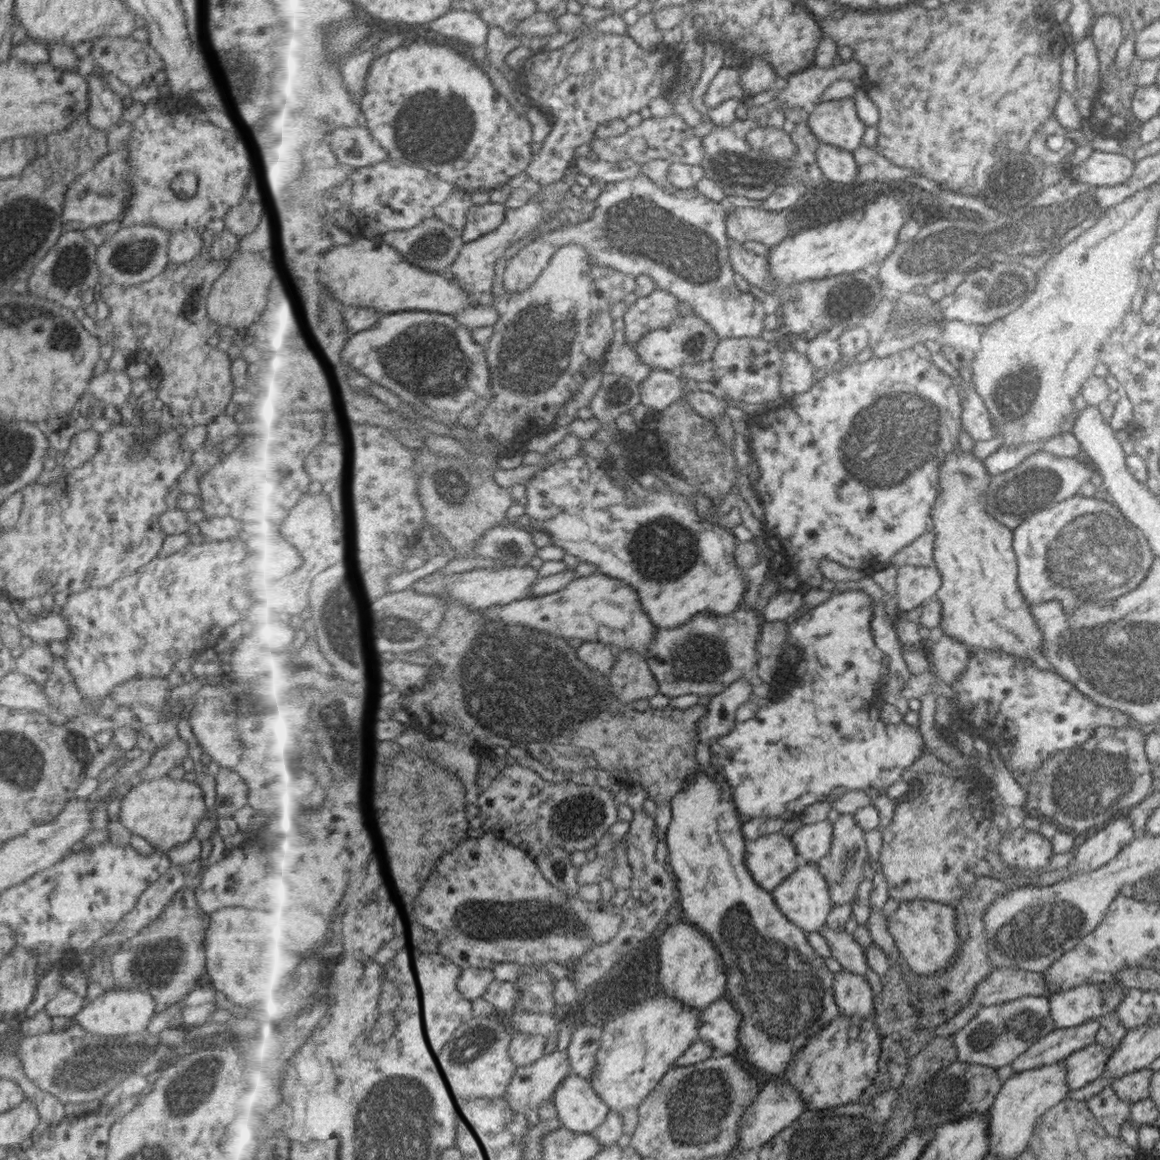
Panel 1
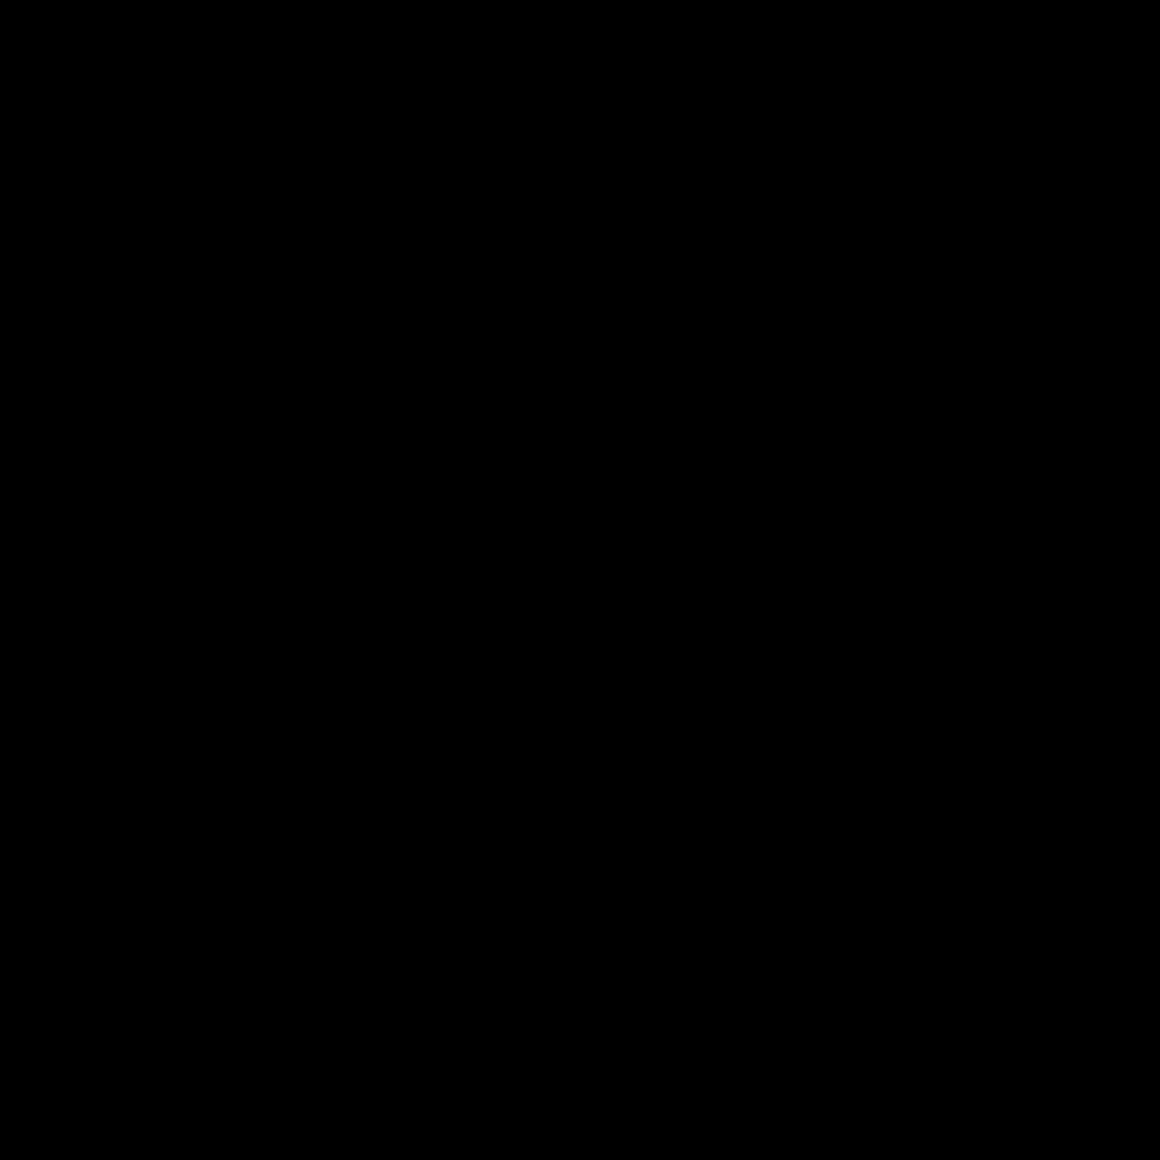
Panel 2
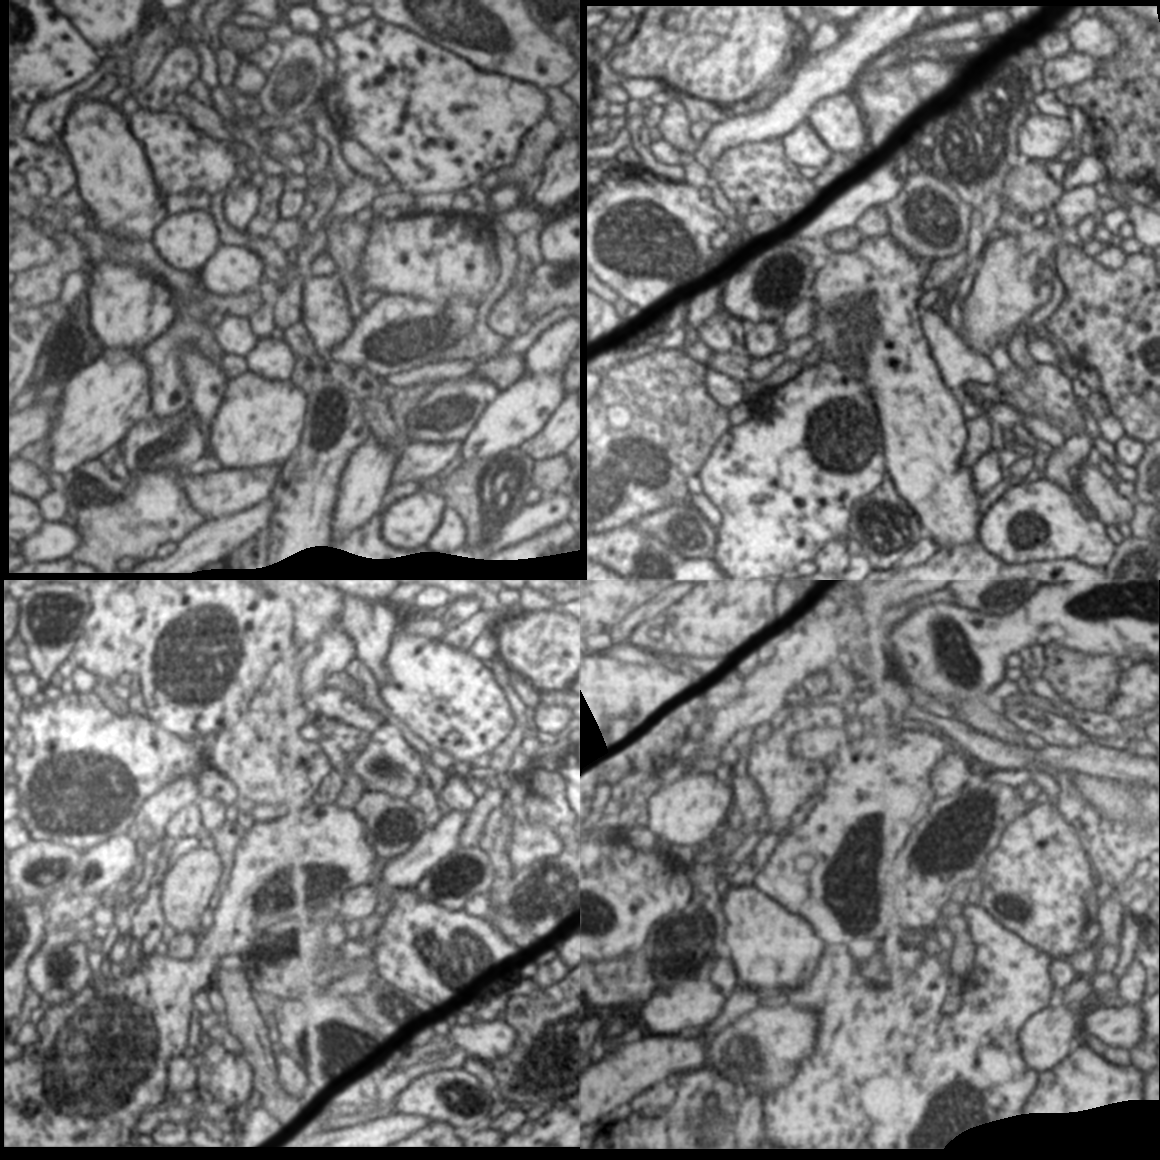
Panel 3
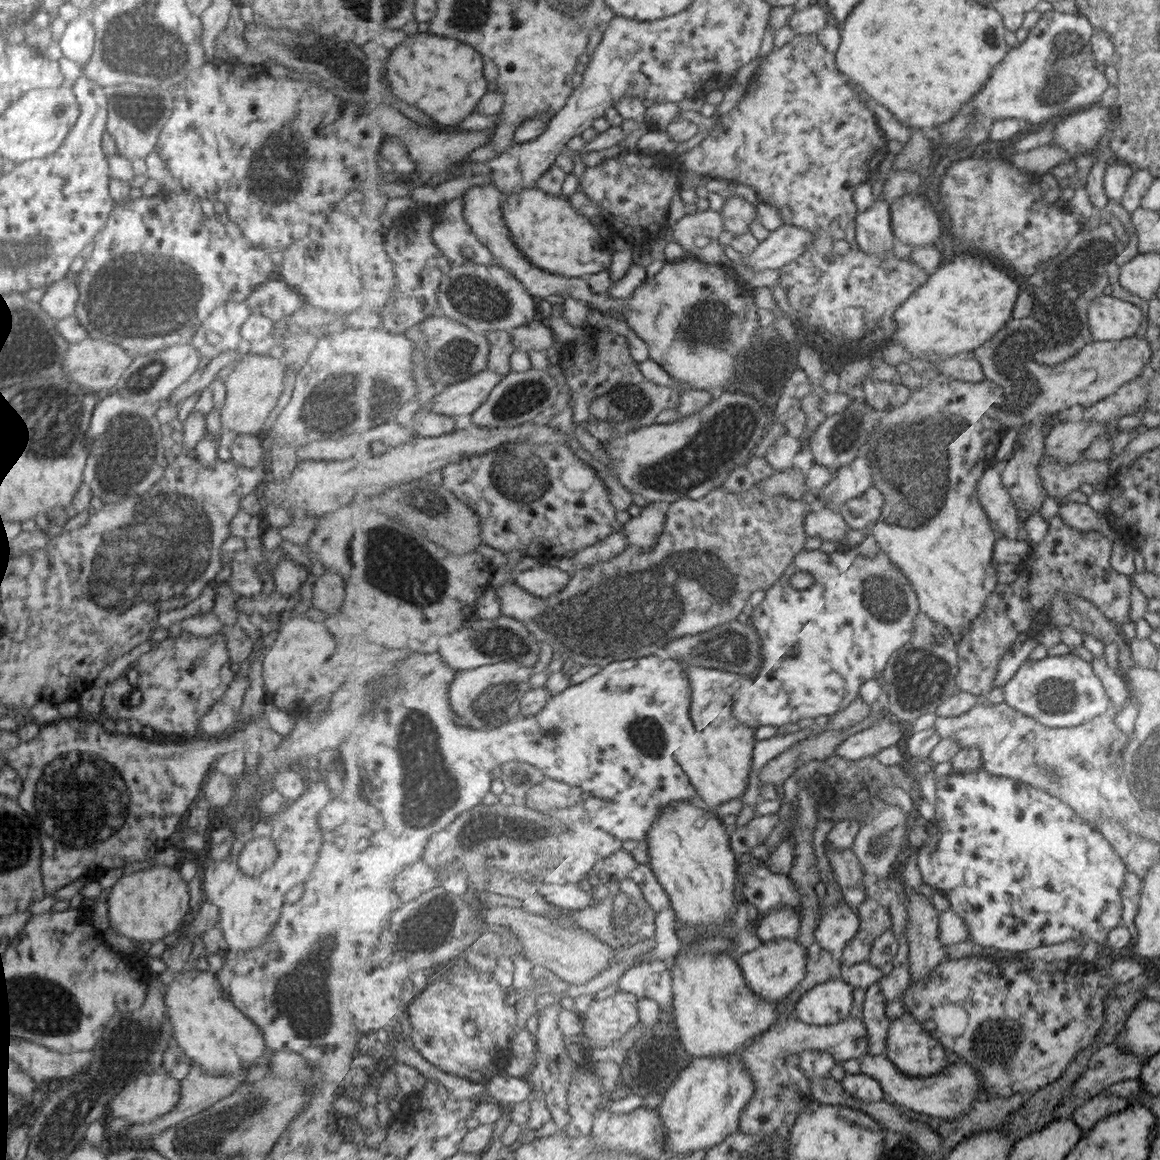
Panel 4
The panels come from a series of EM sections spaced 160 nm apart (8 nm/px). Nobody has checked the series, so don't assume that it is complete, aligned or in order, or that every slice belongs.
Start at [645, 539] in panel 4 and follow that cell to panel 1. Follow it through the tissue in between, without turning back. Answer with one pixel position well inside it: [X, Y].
[662, 388]

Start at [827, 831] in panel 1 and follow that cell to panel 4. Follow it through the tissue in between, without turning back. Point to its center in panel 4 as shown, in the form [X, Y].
[839, 925]

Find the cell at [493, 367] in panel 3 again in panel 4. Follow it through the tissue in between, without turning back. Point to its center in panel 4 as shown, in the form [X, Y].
[1088, 1115]

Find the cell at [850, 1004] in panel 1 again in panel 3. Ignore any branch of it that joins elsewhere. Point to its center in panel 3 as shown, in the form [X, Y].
[274, 359]

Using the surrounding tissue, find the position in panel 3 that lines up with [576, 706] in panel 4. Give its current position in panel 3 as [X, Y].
[1098, 582]

